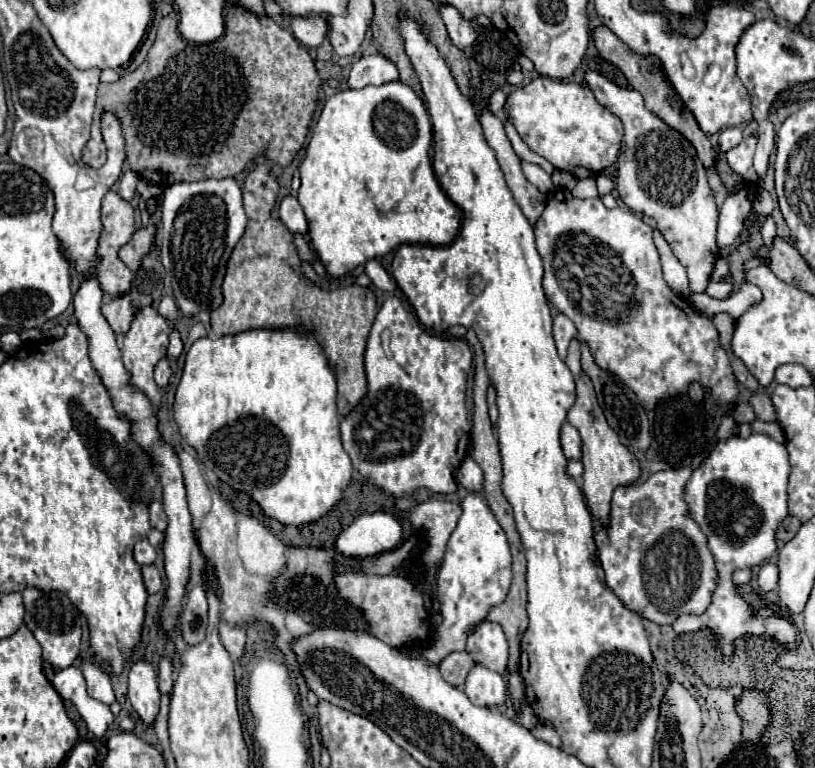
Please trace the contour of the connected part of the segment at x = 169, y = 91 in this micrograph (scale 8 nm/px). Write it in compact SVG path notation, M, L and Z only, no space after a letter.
M229 5L225 9L225 35L221 39L213 41L213 43L207 43L207 45L191 45L181 37L179 29L177 29L175 13L171 13L171 15L161 19L155 43L149 49L149 55L143 61L143 65L137 71L119 77L119 81L115 81L115 83L109 83L109 85L101 83L99 85L91 133L99 131L101 115L105 111L117 115L117 119L123 125L123 139L125 139L129 169L139 173L143 179L149 179L153 185L163 187L163 189L173 185L173 183L179 183L179 181L199 181L199 179L209 179L209 177L215 177L215 179L233 177L235 173L247 169L247 165L259 153L265 153L267 159L279 163L281 167L287 167L293 161L293 157L297 155L297 151L303 147L303 141L305 141L305 135L307 135L307 129L309 129L309 121L311 121L311 115L313 115L313 109L315 109L315 103L317 103L317 91L319 91L321 85L323 85L323 79L319 77L319 71L317 71L313 59L309 57L309 53L295 41L295 37L289 33L287 27L283 27L281 23L277 23L271 17L257 17L241 5Z

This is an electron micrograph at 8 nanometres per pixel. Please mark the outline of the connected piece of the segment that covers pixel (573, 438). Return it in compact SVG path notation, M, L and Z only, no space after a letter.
M565 423L561 427L561 447L563 447L563 453L569 461L581 459L581 437L579 437L577 429L571 427L569 423Z

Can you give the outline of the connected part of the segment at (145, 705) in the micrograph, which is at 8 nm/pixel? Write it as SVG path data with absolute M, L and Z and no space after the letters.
M137 661L129 671L129 699L139 713L145 727L153 727L159 715L159 689L157 675L147 661Z

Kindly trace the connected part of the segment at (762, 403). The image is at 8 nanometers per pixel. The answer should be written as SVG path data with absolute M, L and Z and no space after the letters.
M755 393L755 395L751 395L751 401L749 401L749 403L751 403L755 415L757 415L761 421L775 421L775 411L773 411L771 397L769 397L769 395Z

